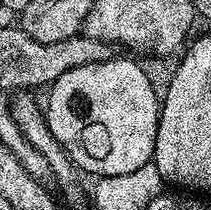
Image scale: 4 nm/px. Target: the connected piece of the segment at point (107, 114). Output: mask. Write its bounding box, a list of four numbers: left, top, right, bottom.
[44,57,161,177]

